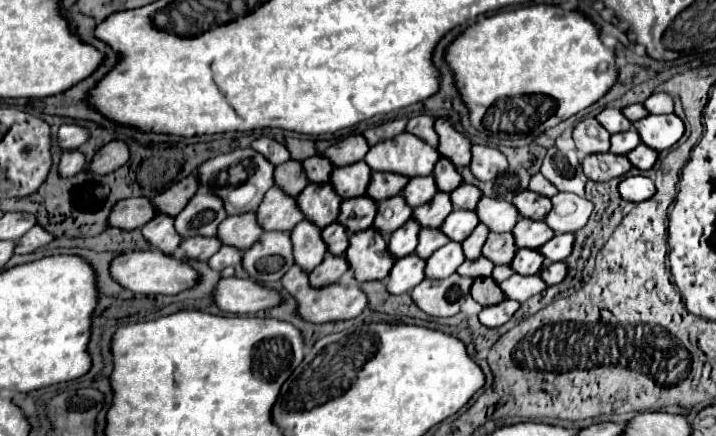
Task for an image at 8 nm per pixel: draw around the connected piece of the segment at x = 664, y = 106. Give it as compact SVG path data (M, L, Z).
M653 92L643 106L649 114L671 114L673 112L673 98L667 92Z

